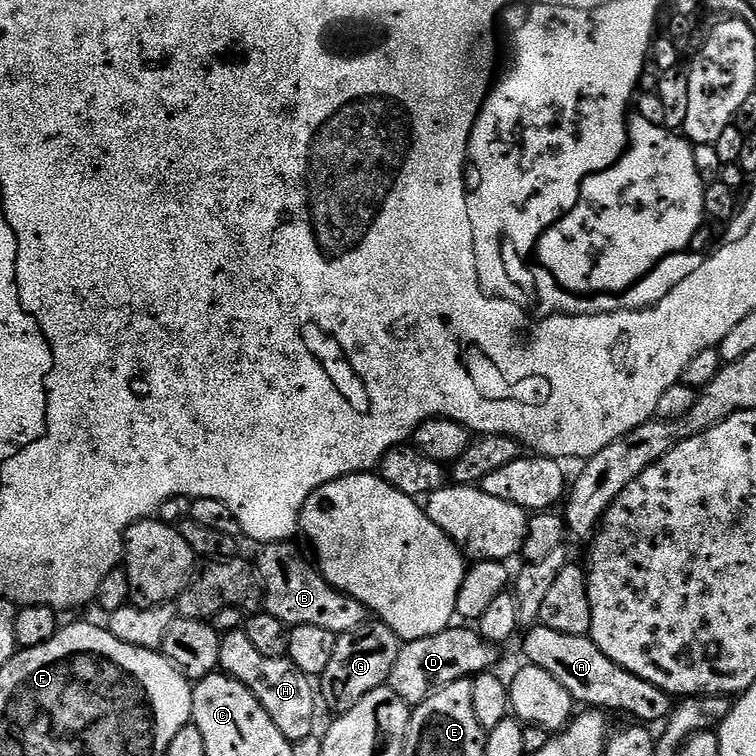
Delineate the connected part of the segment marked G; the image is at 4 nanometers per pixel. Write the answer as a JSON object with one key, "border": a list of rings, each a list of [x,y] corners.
{"border":[[[369,622],[353,632],[339,633],[334,658],[330,658],[330,666],[326,666],[318,680],[318,692],[323,703],[325,700],[333,708],[333,713],[348,712],[358,706],[366,694],[385,687],[388,675],[394,670],[394,662],[398,662],[401,647],[401,637],[395,636],[382,622]]]}

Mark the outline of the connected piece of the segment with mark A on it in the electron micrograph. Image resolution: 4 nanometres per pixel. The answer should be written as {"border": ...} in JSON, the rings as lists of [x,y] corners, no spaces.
{"border":[[[541,623],[529,627],[525,632],[528,633],[524,636],[523,659],[546,670],[546,674],[554,674],[554,678],[558,678],[558,682],[566,686],[577,705],[584,704],[580,706],[607,710],[609,713],[625,712],[636,719],[633,721],[643,722],[648,726],[667,721],[674,707],[673,697],[606,658],[606,654],[602,654],[602,650],[598,650],[596,643],[588,636],[558,634],[558,630],[550,630]]]}

